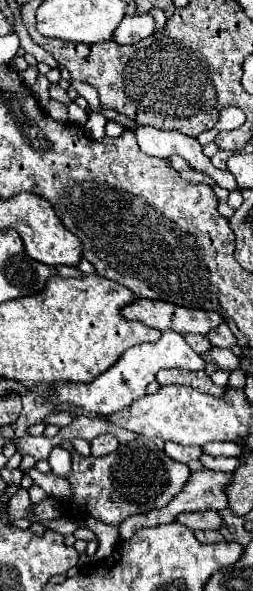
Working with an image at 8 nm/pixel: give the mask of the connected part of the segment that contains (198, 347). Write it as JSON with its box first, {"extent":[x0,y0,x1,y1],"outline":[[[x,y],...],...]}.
{"extent":[184,333,212,355],"outline":[[[186,333],[184,339],[186,339],[186,343],[188,343],[198,355],[204,355],[206,351],[212,349],[212,343],[208,343],[208,339],[206,339],[204,335],[192,335],[192,333]]]}

